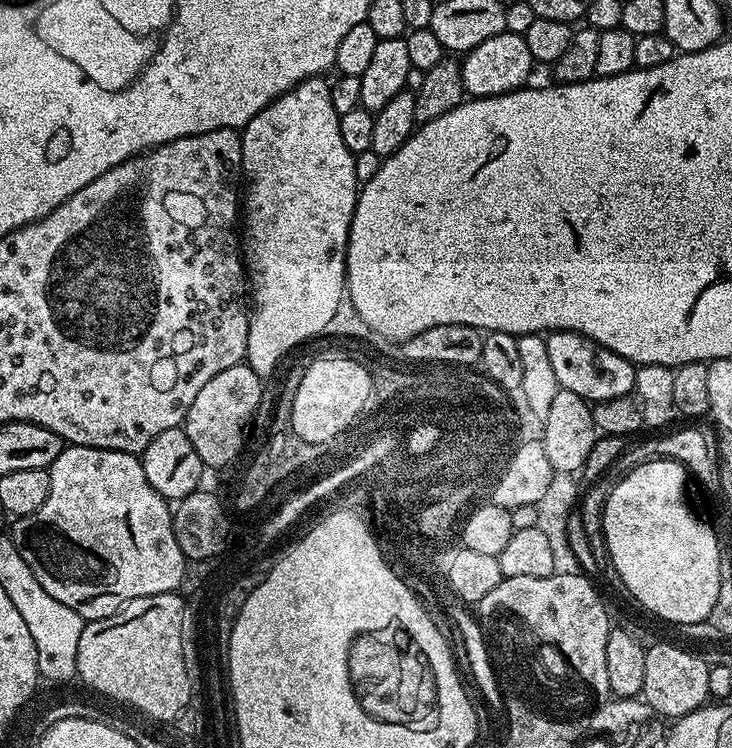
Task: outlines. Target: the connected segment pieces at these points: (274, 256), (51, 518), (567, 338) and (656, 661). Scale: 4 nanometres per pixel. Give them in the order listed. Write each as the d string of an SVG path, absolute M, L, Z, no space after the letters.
M311 76L254 114L242 129L240 158L246 181L242 188L242 259L250 285L246 362L261 378L268 378L291 348L323 333L346 292L346 250L358 195L357 157L342 142L340 115L330 102L329 81Z
M73 444L65 446L47 470L50 478L50 494L46 494L46 502L42 502L42 506L38 506L35 514L15 517L11 521L10 538L14 542L18 554L22 554L26 566L30 566L30 570L34 570L34 578L38 578L38 582L42 582L42 590L46 590L46 594L50 594L50 598L58 598L58 602L62 602L62 606L70 606L70 610L74 610L87 622L110 618L134 598L146 598L150 594L177 591L179 582L182 581L186 557L178 546L178 538L174 538L170 504L164 497L156 493L154 486L150 486L150 482L146 482L144 465L133 453L115 452L109 448L87 448L81 444Z
M550 332L546 336L546 351L550 354L550 367L561 388L574 390L574 394L589 402L633 395L636 387L637 365L626 358L606 350L589 336L577 332Z
M656 644L646 651L646 675L642 681L642 698L657 717L679 718L709 703L709 666L695 651L687 652L676 644Z

